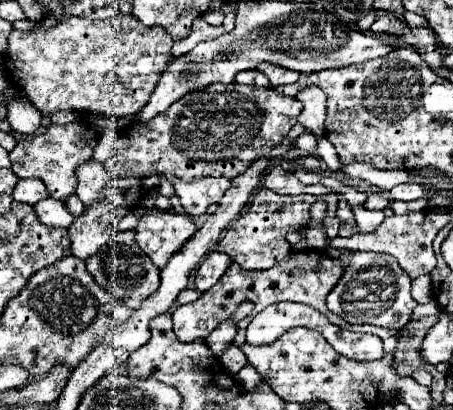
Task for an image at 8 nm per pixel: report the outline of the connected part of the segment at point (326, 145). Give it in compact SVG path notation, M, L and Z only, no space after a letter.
M320 136L318 138L318 154L320 158L326 162L326 166L330 170L340 170L340 160L338 160L338 154L336 154L336 148L332 146L332 142L326 138L326 136Z

